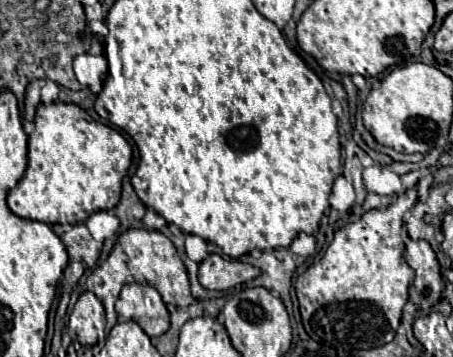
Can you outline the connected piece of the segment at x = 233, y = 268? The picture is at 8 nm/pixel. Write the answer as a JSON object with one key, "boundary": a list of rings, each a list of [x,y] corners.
{"boundary":[[[210,254],[200,264],[200,284],[210,290],[226,290],[236,284],[244,284],[260,276],[260,270],[252,264],[244,264],[240,260],[230,260],[220,254]]]}

